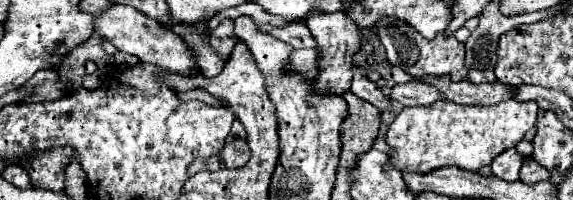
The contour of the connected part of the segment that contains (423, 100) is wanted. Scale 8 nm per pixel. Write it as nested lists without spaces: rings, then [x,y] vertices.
[[[411,80],[407,84],[395,84],[391,88],[389,98],[393,102],[399,102],[403,106],[415,106],[415,104],[431,104],[435,100],[445,100],[443,96],[437,94],[435,88],[427,86],[421,80]]]

